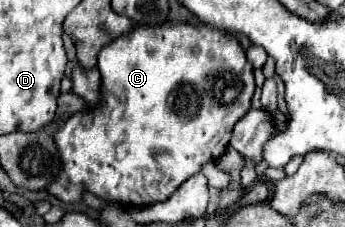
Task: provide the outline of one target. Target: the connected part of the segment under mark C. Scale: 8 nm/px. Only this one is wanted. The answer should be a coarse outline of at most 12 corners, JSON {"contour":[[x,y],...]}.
{"contour":[[135,26],[55,132],[47,192],[143,208],[225,152],[255,92],[227,32]]}

